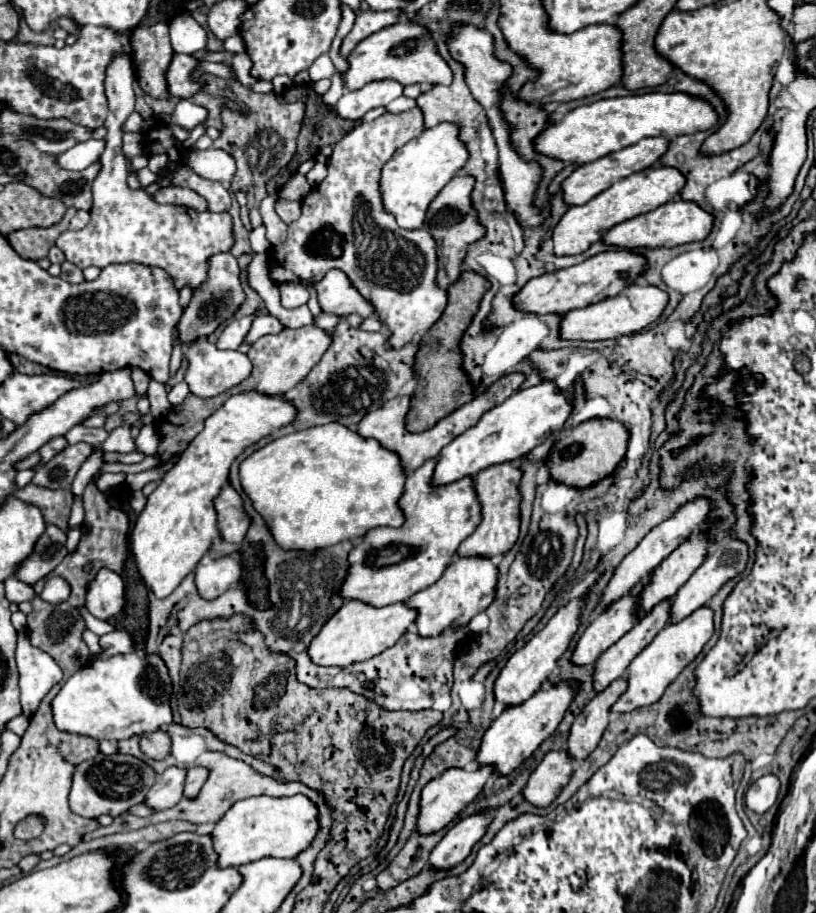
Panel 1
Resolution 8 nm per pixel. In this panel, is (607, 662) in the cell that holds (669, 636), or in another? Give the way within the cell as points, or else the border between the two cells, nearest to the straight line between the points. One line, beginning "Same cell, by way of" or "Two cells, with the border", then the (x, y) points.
Two cells, with the border (626, 677), (631, 662), (649, 646), (653, 638), (668, 624)

